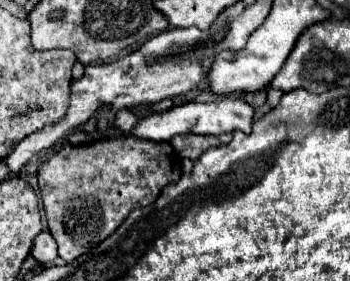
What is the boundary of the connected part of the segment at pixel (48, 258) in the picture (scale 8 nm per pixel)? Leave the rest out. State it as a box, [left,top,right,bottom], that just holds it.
[32,232,58,264]

